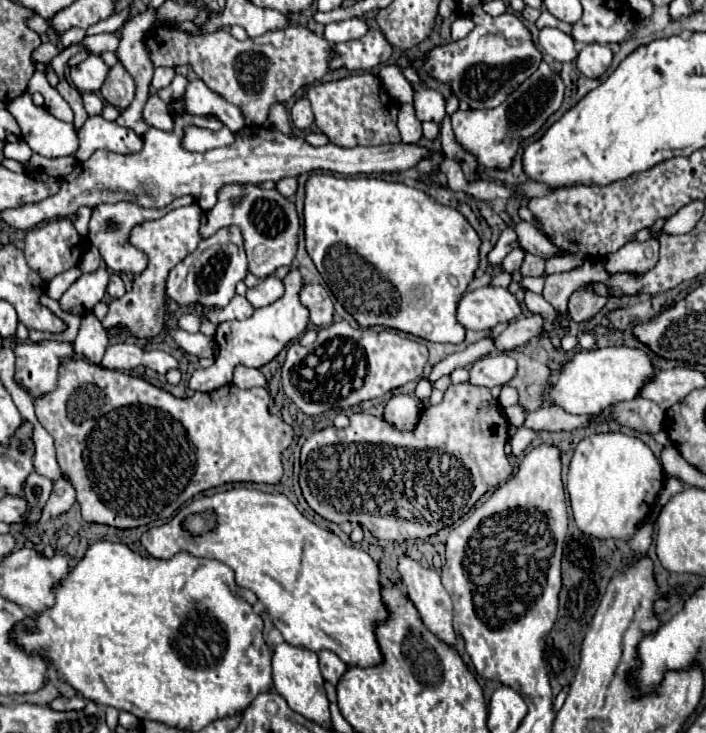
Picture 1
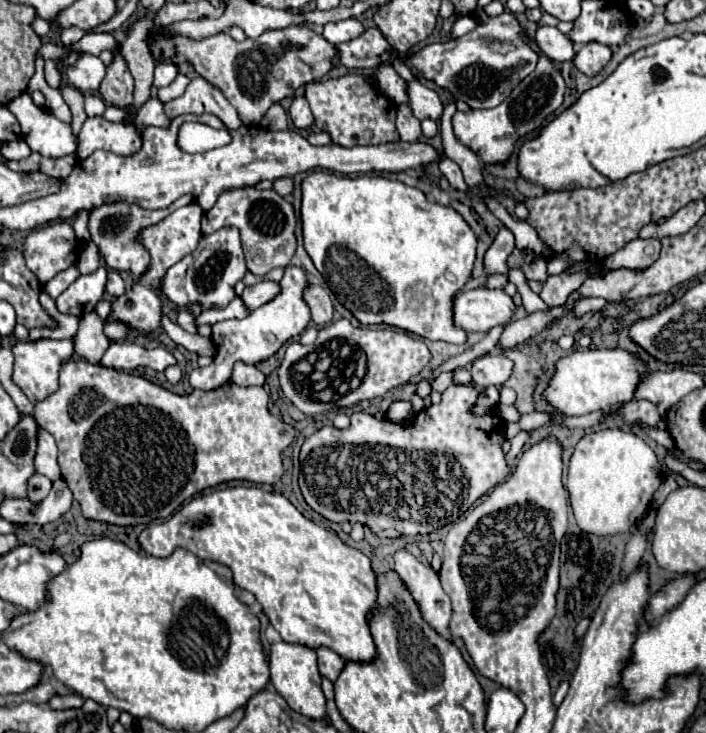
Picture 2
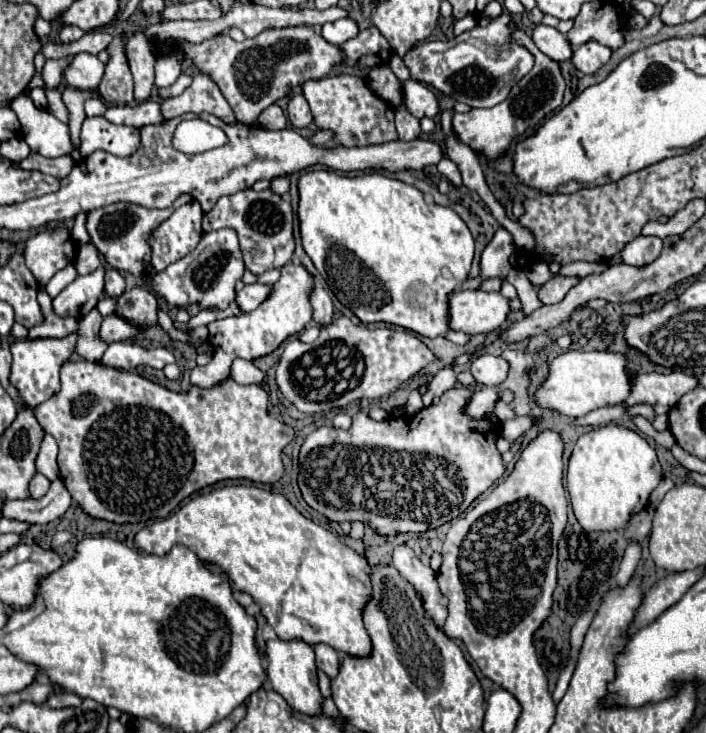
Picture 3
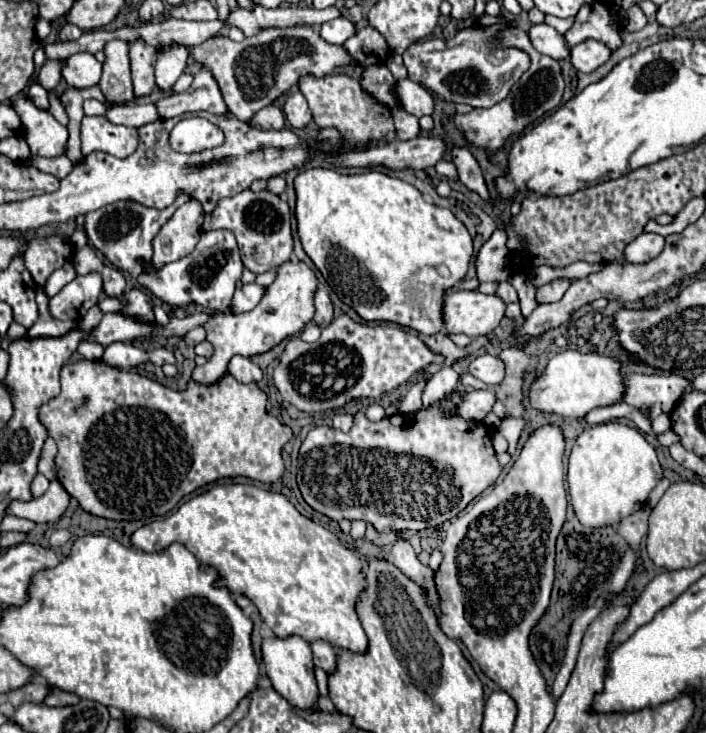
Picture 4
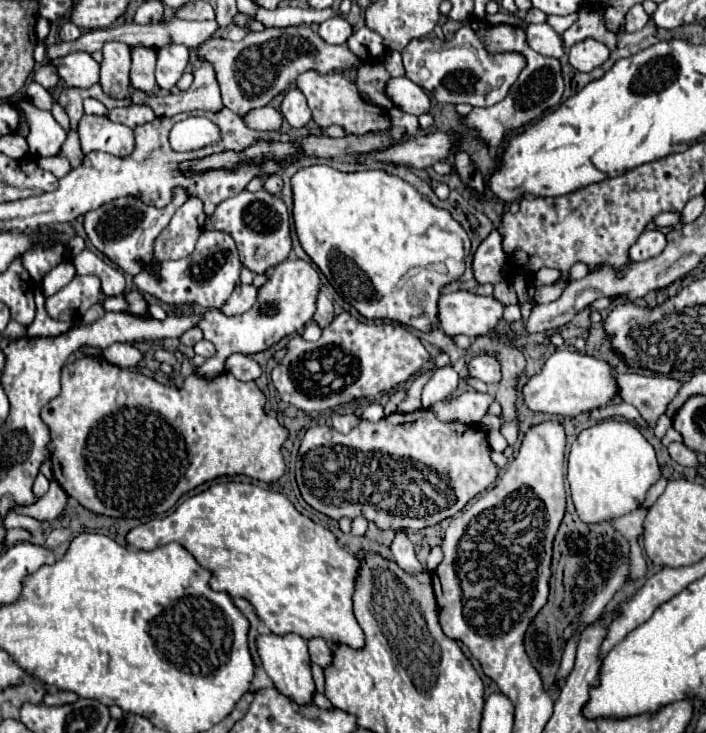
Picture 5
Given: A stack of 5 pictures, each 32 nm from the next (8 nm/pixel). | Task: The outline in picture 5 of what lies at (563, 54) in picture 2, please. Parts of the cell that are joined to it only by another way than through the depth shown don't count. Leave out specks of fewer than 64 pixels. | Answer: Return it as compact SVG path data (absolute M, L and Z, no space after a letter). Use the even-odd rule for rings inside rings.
M546 22L544 24L528 24L526 40L528 40L528 46L538 54L554 56L554 58L560 58L564 54L560 36Z

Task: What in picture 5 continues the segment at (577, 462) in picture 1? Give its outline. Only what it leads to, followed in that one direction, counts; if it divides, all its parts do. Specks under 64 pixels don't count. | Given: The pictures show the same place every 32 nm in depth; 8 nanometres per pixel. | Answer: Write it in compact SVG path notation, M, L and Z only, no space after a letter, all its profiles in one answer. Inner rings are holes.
M606 418L582 430L572 442L568 456L568 482L578 516L586 522L612 520L636 510L646 490L660 478L654 448L632 422Z

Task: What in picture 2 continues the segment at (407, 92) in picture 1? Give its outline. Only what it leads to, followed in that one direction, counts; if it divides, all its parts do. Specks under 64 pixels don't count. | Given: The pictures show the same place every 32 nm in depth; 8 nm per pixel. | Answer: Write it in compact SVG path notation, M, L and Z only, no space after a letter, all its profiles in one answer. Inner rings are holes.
M390 64L380 66L374 74L374 88L378 92L384 92L384 96L388 96L388 100L392 100L394 104L404 104L408 102L408 92L406 92L406 82L394 72L394 68Z

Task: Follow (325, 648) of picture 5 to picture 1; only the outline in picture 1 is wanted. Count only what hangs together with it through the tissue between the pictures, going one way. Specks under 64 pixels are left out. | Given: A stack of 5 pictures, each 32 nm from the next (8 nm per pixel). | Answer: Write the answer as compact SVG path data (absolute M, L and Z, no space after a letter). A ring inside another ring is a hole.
M320 650L318 658L320 658L320 672L322 672L324 680L328 680L332 684L338 684L340 676L346 672L348 666L330 650Z

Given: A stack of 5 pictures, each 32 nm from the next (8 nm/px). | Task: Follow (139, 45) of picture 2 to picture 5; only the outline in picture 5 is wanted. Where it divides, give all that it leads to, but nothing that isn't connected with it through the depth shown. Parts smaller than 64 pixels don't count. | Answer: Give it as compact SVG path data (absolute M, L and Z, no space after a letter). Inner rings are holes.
M136 46L132 50L132 70L130 70L130 80L138 90L152 92L156 86L154 80L154 64L156 64L156 50Z

